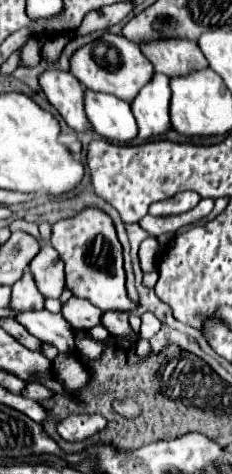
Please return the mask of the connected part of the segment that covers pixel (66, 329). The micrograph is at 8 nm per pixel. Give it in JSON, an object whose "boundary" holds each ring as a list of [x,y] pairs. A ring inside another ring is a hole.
{"boundary":[[[30,311],[16,317],[34,337],[56,347],[60,353],[74,351],[74,327],[64,319],[62,313]]]}

